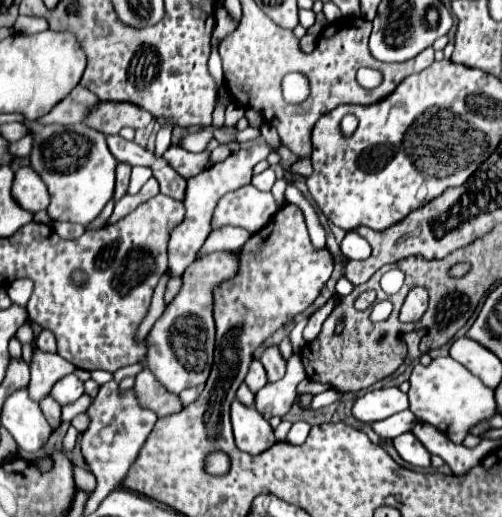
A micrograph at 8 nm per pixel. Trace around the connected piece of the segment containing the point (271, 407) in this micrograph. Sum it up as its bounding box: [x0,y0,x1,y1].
[255,354,305,420]

